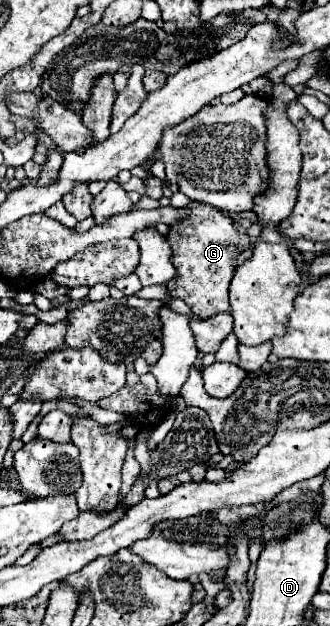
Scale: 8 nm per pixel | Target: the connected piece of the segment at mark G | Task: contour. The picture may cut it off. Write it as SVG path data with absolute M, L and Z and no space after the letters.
M191 202L191 216L185 218L181 224L173 226L167 234L167 240L173 248L173 264L177 268L179 278L175 278L169 286L173 298L181 298L191 312L199 320L207 320L215 314L229 310L229 282L235 270L235 258L243 250L251 248L249 236L237 232L231 224L231 218L219 212L213 206L203 202Z

